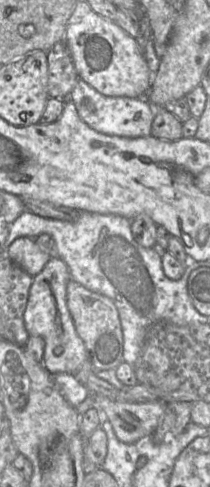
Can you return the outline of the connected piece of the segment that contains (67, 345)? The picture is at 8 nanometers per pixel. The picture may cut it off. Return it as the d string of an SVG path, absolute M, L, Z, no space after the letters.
M52 255L43 270L33 277L24 312L24 323L29 335L39 336L45 341L43 365L52 375L68 373L74 376L80 369L93 369L90 354L76 332L67 306L67 284L70 280L66 263Z

